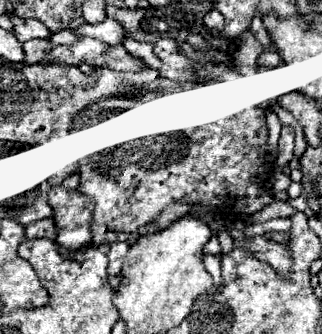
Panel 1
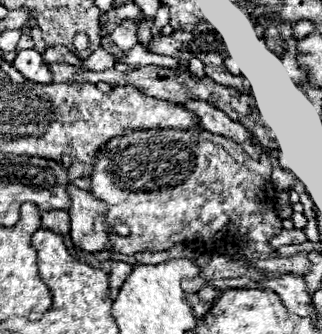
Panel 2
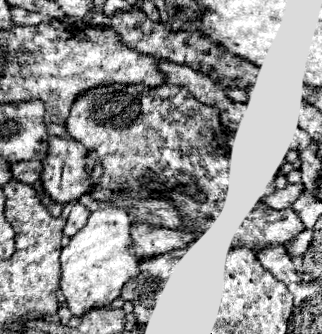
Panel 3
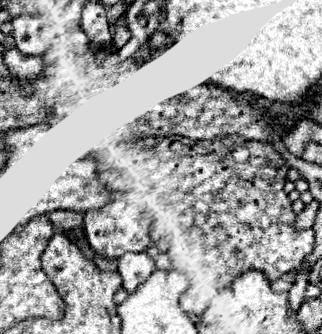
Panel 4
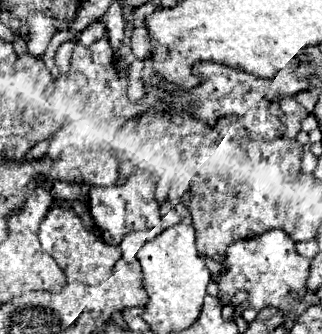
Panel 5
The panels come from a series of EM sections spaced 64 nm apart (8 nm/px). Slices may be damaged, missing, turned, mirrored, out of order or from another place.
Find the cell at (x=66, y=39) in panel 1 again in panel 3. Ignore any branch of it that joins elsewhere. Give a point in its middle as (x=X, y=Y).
(x=76, y=4)

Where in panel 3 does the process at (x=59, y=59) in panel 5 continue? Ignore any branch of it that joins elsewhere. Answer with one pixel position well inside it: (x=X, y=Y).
(x=22, y=17)

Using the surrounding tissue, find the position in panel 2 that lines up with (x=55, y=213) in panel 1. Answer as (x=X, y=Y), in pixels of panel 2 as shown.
(x=65, y=205)

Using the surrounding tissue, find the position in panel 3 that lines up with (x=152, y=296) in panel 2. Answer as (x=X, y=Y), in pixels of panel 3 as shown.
(x=100, y=239)

